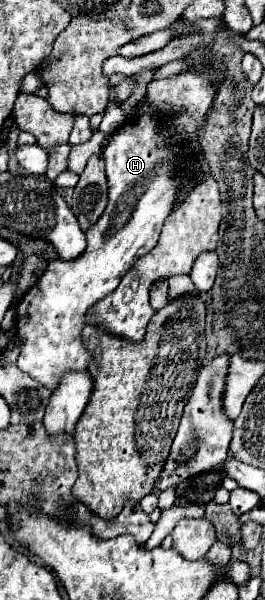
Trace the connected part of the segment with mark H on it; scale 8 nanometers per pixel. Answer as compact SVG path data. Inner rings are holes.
M188 71L188 73L176 75L176 77L168 77L168 79L160 79L160 81L152 81L152 83L148 83L148 99L152 101L152 105L148 107L148 113L140 115L140 117L136 119L136 123L132 123L132 125L122 125L122 127L120 127L120 129L108 139L108 145L104 147L104 153L102 153L102 157L104 157L104 161L106 161L106 177L108 177L108 207L106 207L106 211L102 213L102 219L98 219L98 223L94 223L94 225L88 229L88 235L86 235L86 243L88 243L88 245L86 245L84 253L82 253L80 257L72 259L72 261L62 261L62 259L50 261L48 267L46 267L46 271L44 271L44 275L40 277L40 281L38 281L34 287L30 287L30 289L26 291L26 295L22 297L22 301L20 301L18 309L16 309L16 313L18 313L16 337L18 337L18 341L20 341L20 355L18 355L16 365L18 365L22 371L26 371L32 379L36 379L36 381L42 383L44 387L48 387L50 391L56 391L56 389L58 389L60 379L62 379L66 373L70 373L70 371L86 371L88 365L94 361L92 353L88 353L88 349L86 349L84 343L82 343L82 327L86 325L86 313L88 313L90 307L96 305L96 301L104 299L106 295L110 295L110 293L118 287L122 275L132 267L132 263L136 263L136 259L138 259L140 255L148 253L148 251L156 245L156 239L158 239L158 235L160 235L162 223L164 223L166 217L170 215L172 205L174 205L174 199L176 199L176 193L178 193L178 187L180 187L180 181L174 177L174 169L178 167L178 159L180 159L182 155L186 155L186 151L188 151L188 153L196 153L196 151L200 151L200 145L198 145L198 137L200 137L200 133L198 133L198 123L206 117L208 107L210 107L210 103L212 103L212 97L214 97L214 87L210 85L210 81L204 79L204 77L194 75L194 71ZM172 107L182 107L182 109L186 109L186 111L180 113L180 119L178 119L178 125L180 125L180 127L174 129L174 131L162 131L162 133L158 133L158 129L156 129L156 119L158 119L158 115L162 115L162 113L170 113ZM180 143L184 143L184 145L188 143L188 145L186 145L188 149L186 149L186 151L176 151L176 145L180 145Z

